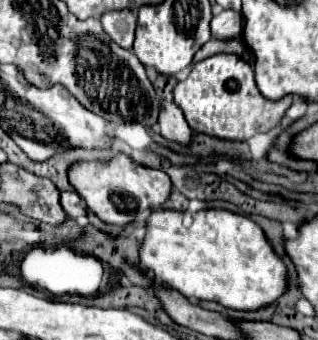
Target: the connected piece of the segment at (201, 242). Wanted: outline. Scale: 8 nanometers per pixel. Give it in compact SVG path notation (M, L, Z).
M153 207L145 227L147 231L139 245L141 265L185 297L255 311L271 305L285 291L287 269L273 253L263 229L249 217L225 209L203 209L193 215L191 227L183 227L183 211Z

